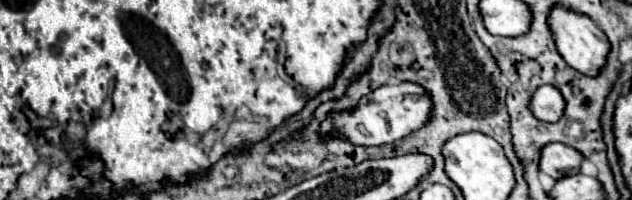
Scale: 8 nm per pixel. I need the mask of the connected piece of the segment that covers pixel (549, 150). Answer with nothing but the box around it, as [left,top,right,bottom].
[539,144,585,180]

